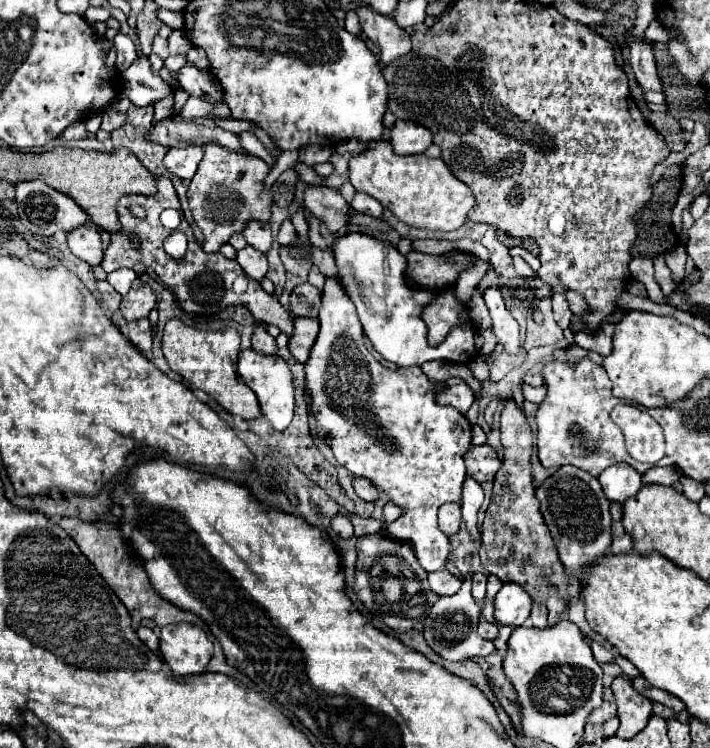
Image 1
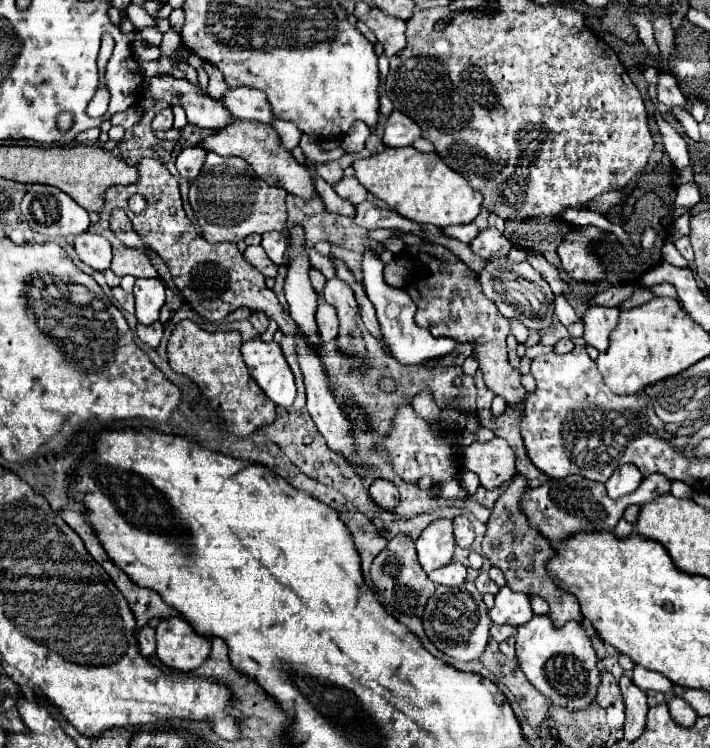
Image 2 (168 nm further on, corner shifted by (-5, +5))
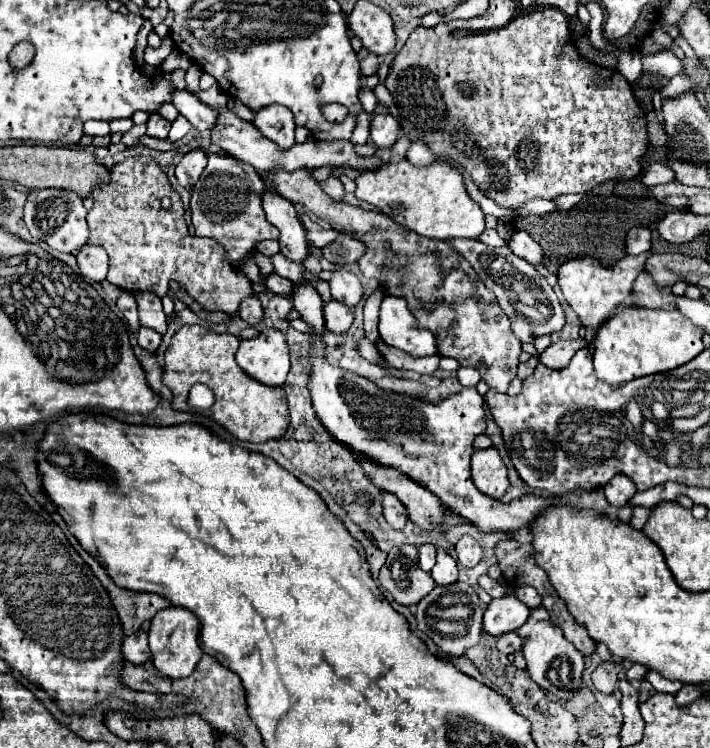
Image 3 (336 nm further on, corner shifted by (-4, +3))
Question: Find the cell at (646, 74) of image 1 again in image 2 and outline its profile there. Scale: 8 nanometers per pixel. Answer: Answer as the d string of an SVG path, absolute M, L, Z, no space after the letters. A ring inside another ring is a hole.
M659 72L659 78L657 78L657 100L663 102L667 108L687 104L685 96L677 86L677 80L673 76L667 76L665 72Z

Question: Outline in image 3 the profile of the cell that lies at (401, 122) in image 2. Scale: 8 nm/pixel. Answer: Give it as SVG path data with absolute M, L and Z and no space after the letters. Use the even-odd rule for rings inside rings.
M376 112L374 118L372 118L372 124L370 124L370 140L378 148L388 148L396 142L398 136L400 136L398 120L392 114Z

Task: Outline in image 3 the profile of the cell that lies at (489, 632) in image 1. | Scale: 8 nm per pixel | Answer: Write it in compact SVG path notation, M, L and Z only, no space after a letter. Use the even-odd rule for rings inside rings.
M508 632L506 636L498 636L496 642L498 642L498 650L504 654L514 654L514 652L522 650L522 646L524 646L522 638L516 632Z

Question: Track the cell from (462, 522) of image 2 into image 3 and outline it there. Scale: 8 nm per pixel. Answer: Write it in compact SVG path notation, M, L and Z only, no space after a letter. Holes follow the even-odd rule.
M462 536L456 542L456 554L458 554L458 564L462 564L464 568L474 568L482 558L482 548L474 538Z

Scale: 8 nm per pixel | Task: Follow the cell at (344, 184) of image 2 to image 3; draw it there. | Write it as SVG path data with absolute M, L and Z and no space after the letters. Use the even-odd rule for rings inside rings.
M330 176L328 180L322 180L322 182L318 182L318 184L320 184L320 188L322 188L328 196L332 196L334 200L342 200L344 188L342 188L342 182L340 182L336 176Z

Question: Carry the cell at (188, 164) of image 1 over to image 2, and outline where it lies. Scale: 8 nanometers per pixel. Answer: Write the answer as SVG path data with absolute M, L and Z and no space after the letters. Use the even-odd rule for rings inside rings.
M201 146L183 148L181 154L177 156L177 162L175 162L179 174L181 174L183 178L187 178L187 180L197 178L199 170L201 170L201 166L203 166L203 162L205 162L205 154L207 154L207 152L205 152Z

